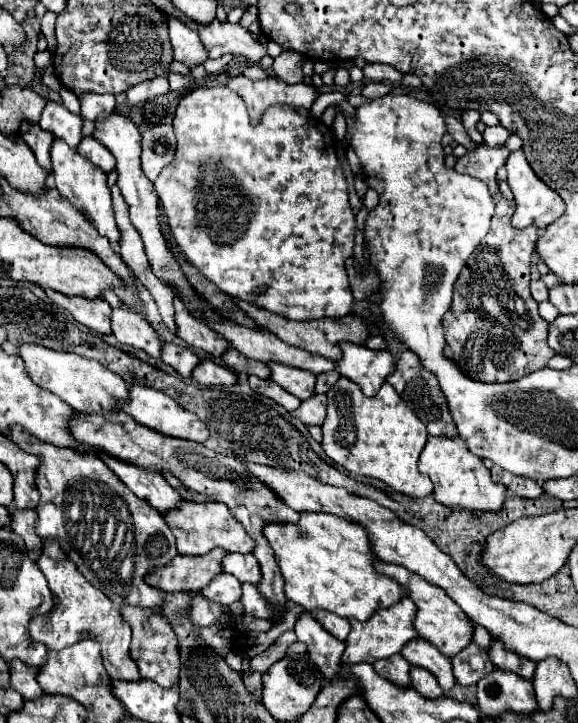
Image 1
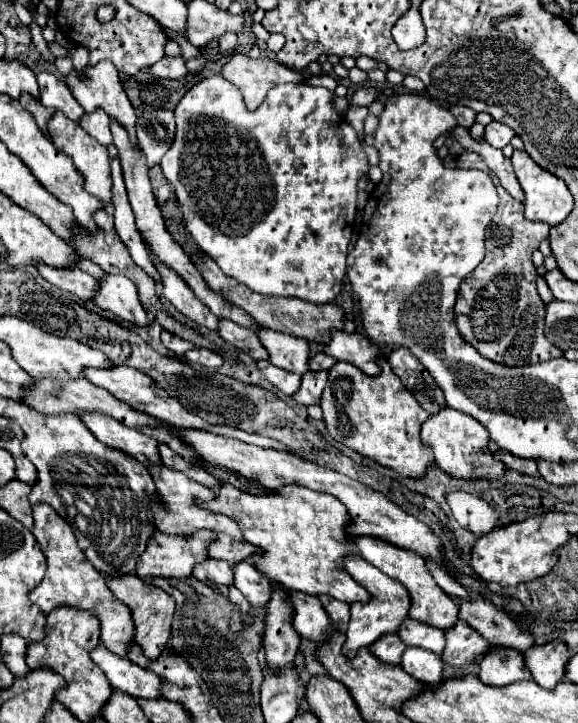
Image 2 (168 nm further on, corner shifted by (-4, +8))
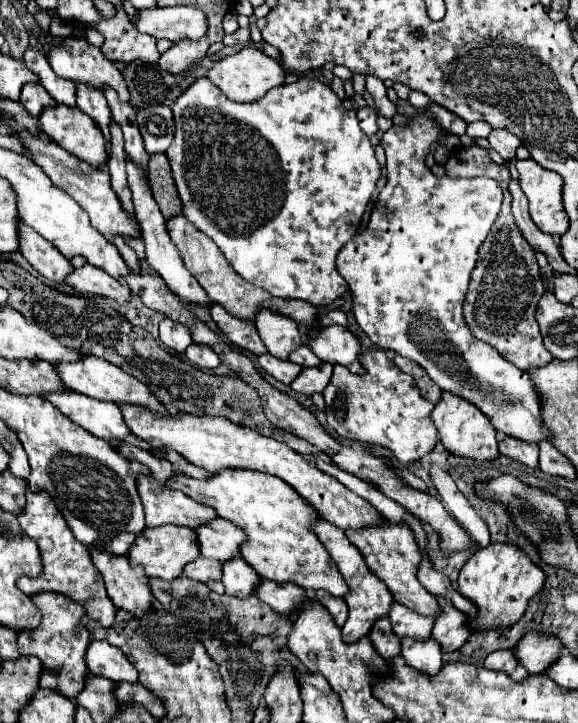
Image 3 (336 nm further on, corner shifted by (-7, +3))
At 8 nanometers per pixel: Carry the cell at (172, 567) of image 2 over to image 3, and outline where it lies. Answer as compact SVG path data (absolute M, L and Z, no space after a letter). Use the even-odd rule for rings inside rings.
M163 525L149 529L145 527L143 533L137 537L129 551L129 561L133 567L141 565L149 577L173 581L183 573L183 567L199 557L199 543L195 537L195 529L177 527L177 525Z

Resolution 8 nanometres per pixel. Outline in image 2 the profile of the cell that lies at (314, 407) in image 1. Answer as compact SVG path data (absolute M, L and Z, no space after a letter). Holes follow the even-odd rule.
M318 370L318 372L306 372L302 376L302 384L300 388L294 392L294 400L300 402L300 404L318 404L320 402L320 392L324 390L326 386L326 378L328 378L328 372L326 370Z

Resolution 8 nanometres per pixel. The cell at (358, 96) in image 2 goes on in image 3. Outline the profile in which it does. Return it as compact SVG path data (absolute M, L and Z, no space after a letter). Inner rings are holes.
M369 105L361 107L361 109L357 111L357 119L359 119L359 125L361 125L363 133L373 135L373 133L377 131L377 113L375 113L373 107L369 107Z

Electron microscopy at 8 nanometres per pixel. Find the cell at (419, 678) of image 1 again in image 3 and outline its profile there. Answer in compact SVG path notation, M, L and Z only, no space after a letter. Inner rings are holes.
M401 639L401 655L405 663L419 673L425 675L435 675L443 667L443 655L441 647L435 639L429 641L415 641L415 639Z

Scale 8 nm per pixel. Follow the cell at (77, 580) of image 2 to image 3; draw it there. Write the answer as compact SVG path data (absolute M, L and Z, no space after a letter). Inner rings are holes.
M27 489L27 507L17 517L17 521L21 529L37 543L41 551L41 559L43 559L43 573L39 577L21 577L17 581L19 589L29 597L41 591L55 591L55 593L67 595L75 603L83 605L91 619L99 621L103 627L111 627L115 623L117 607L107 597L101 573L95 569L89 549L83 543L75 541L71 529L67 529L67 523L63 521L63 515L55 507L53 499L47 493L31 493Z

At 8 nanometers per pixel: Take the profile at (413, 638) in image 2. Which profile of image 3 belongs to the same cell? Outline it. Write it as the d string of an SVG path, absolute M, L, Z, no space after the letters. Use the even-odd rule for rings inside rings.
M395 603L389 613L389 621L393 625L393 631L397 637L411 637L411 639L421 639L427 641L431 639L431 617L423 617L419 613L413 613L411 609Z

